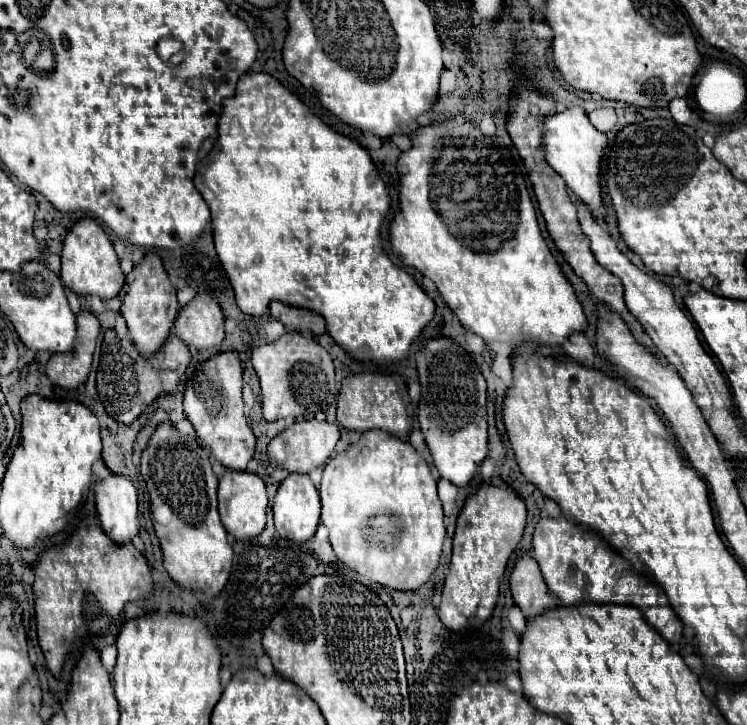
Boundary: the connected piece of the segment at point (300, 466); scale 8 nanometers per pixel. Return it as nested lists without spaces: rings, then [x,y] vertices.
[[[299,421],[293,423],[289,429],[279,433],[275,439],[271,439],[267,455],[271,463],[279,469],[285,469],[287,473],[311,473],[313,469],[325,465],[333,457],[333,449],[339,441],[339,427],[319,421]]]

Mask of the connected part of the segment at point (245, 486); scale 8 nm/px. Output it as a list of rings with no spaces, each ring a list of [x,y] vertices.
[[[225,471],[219,479],[219,513],[221,523],[235,539],[257,539],[265,529],[267,491],[261,477],[247,471]]]

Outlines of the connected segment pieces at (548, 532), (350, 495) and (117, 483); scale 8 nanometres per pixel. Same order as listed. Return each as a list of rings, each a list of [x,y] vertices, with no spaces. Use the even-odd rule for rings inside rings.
[[[563,515],[559,519],[541,519],[537,523],[535,533],[533,533],[533,557],[537,559],[537,563],[541,567],[541,573],[543,573],[543,579],[547,583],[549,591],[565,607],[571,607],[577,603],[617,603],[617,605],[627,603],[627,605],[637,607],[643,613],[649,627],[653,627],[659,635],[663,635],[663,639],[667,643],[675,643],[675,635],[683,633],[683,625],[677,619],[675,611],[671,609],[663,589],[659,589],[655,583],[649,583],[643,575],[637,575],[635,571],[631,571],[631,565],[617,551],[613,551],[597,533],[567,521]]]
[[[365,431],[359,443],[351,445],[343,455],[335,455],[325,465],[319,485],[321,523],[329,529],[329,543],[333,547],[333,553],[349,569],[361,573],[363,577],[371,577],[375,583],[387,589],[417,591],[429,581],[429,577],[437,569],[445,537],[437,483],[425,459],[407,441],[399,441],[393,435],[383,435],[385,431],[373,431],[383,439],[387,437],[387,443],[371,443],[363,439],[367,433],[371,431]]]
[[[109,475],[95,485],[95,505],[101,527],[113,543],[129,543],[139,535],[139,503],[135,485],[121,475]]]

